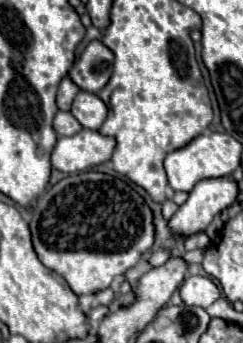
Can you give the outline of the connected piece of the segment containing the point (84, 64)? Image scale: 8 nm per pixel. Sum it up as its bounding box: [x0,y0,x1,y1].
[68,41,114,93]

